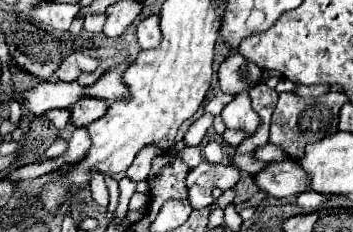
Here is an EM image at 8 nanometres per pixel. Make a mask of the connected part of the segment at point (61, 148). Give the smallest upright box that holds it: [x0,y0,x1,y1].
[41,136,67,160]

